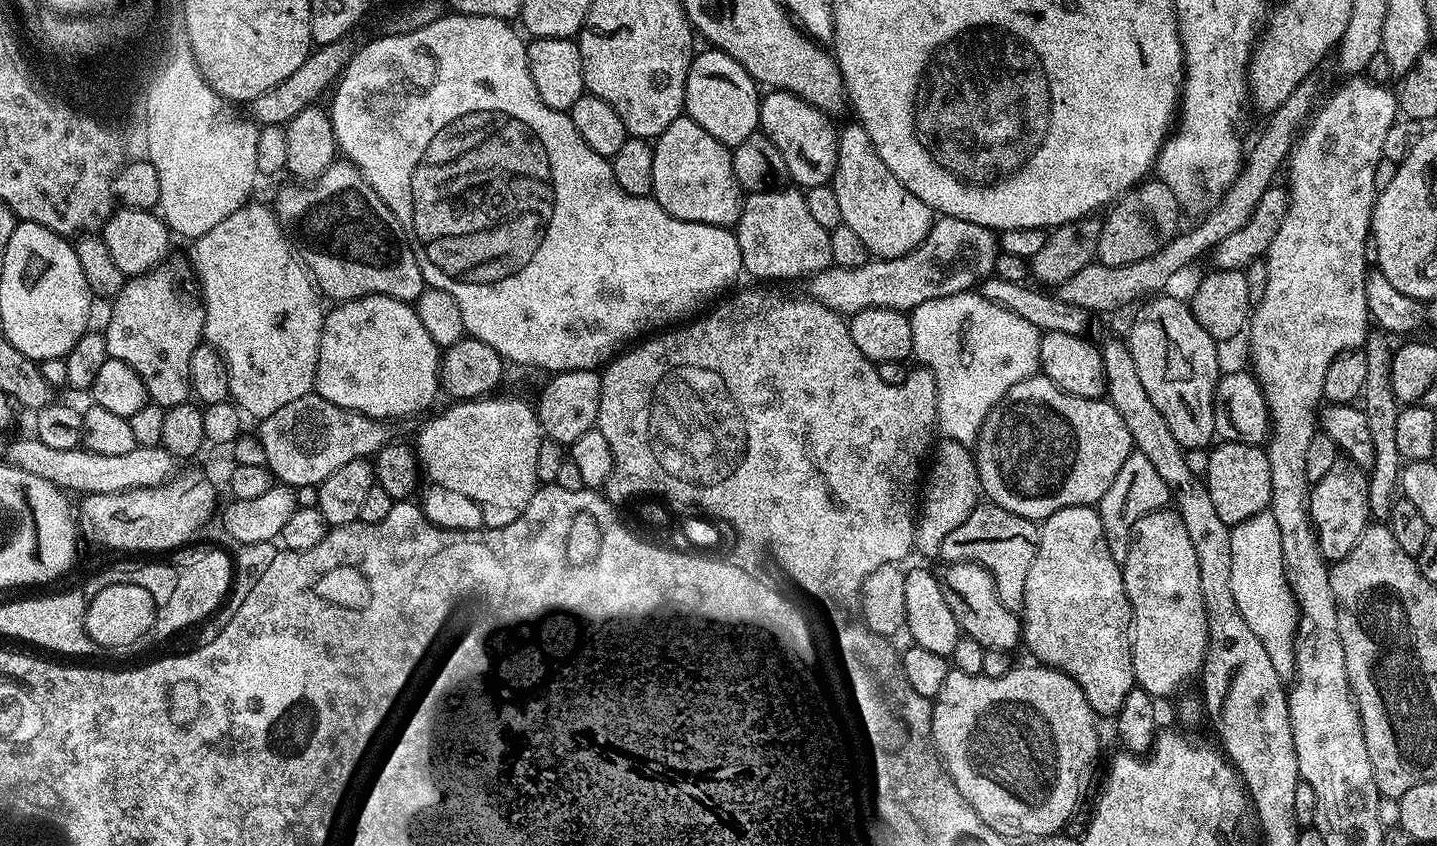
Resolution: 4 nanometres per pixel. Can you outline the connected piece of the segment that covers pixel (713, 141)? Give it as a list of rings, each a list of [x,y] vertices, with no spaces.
[[[682,114],[662,135],[655,137],[654,147],[654,186],[652,196],[670,214],[679,220],[686,222],[698,222],[699,224],[709,224],[719,228],[732,228],[740,217],[740,205],[742,203],[742,189],[738,178],[734,174],[731,151],[718,142],[718,138],[710,138],[698,122],[694,122],[687,114]]]

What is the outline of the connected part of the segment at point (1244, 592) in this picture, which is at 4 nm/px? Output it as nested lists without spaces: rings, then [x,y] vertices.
[[[1265,510],[1246,522],[1231,525],[1231,529],[1230,590],[1234,590],[1234,602],[1238,602],[1242,618],[1246,618],[1258,642],[1262,642],[1274,670],[1278,670],[1282,678],[1291,677],[1296,671],[1294,646],[1300,613],[1284,573],[1282,534],[1278,534],[1278,522],[1274,522],[1274,514],[1270,510]]]

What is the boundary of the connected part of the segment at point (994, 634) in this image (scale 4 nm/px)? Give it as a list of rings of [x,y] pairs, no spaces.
[[[948,564],[945,569],[944,576],[942,572],[943,583],[953,597],[956,595],[960,599],[953,599],[951,605],[956,621],[960,624],[961,633],[967,634],[970,638],[974,638],[974,642],[978,642],[986,650],[993,648],[999,652],[1011,653],[1013,651],[1012,647],[1018,642],[1019,644],[1021,643],[1022,620],[1017,613],[1010,611],[996,596],[996,583],[992,580],[991,574],[980,564]]]

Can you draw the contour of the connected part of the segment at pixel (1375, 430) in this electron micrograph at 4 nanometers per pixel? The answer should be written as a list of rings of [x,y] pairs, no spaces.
[[[1369,335],[1362,349],[1366,354],[1366,381],[1360,399],[1360,409],[1366,418],[1366,426],[1369,427],[1374,445],[1374,466],[1368,472],[1368,511],[1375,521],[1384,522],[1389,519],[1393,502],[1399,493],[1402,461],[1398,454],[1398,446],[1395,445],[1395,423],[1400,413],[1400,403],[1392,390],[1394,346],[1384,340],[1386,338],[1383,335],[1377,335]]]

